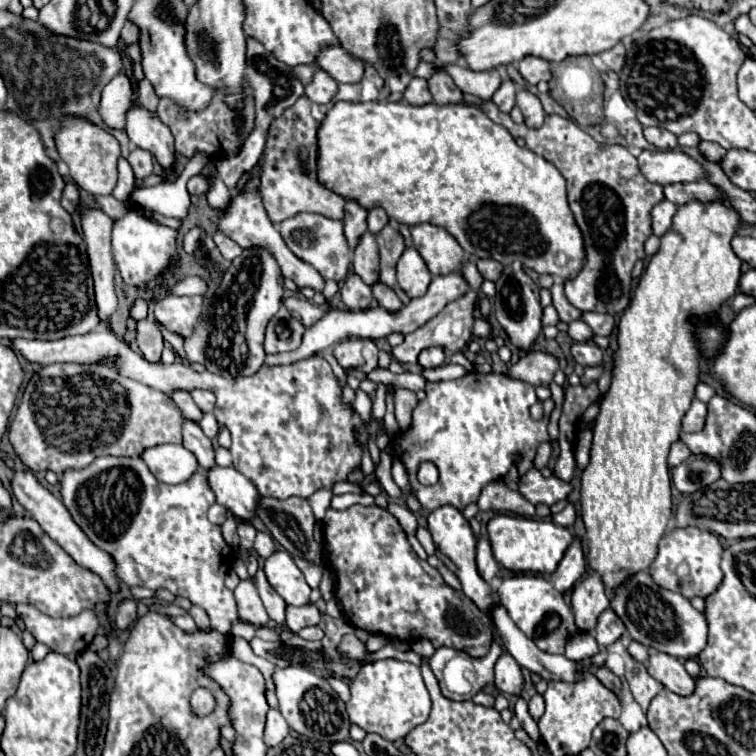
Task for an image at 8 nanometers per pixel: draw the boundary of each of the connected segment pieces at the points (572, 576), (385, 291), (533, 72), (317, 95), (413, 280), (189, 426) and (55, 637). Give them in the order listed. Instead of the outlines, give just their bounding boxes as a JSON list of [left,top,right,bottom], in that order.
[[550,537,586,593],[372,283,402,313],[518,57,552,85],[306,69,338,103],[396,247,432,297],[184,419,216,471],[16,605,100,655]]

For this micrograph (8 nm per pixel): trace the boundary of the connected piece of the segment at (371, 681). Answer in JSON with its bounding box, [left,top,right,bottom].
[346,659,430,741]

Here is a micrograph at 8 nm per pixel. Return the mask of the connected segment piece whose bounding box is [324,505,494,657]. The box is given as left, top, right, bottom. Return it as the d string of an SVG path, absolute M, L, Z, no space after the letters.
M352 505L344 511L328 509L324 517L324 539L328 567L336 577L336 599L342 603L344 617L350 625L408 643L428 639L436 649L452 647L472 657L484 657L490 651L494 629L488 617L462 591L448 587L440 573L428 565L428 561L418 558L392 513L378 505Z

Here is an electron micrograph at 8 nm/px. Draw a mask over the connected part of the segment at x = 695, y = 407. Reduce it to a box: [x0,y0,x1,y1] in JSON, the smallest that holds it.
[682,399,706,433]

